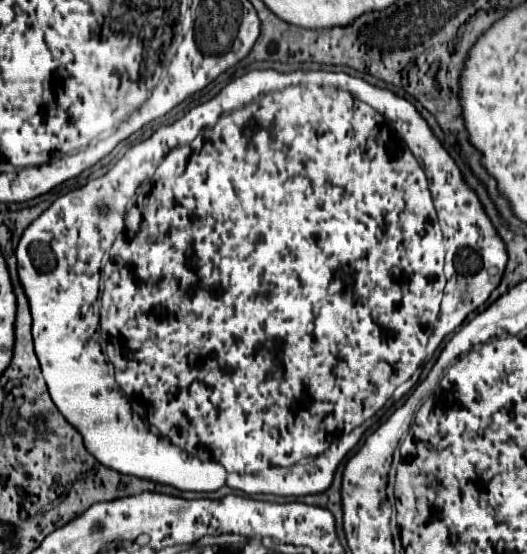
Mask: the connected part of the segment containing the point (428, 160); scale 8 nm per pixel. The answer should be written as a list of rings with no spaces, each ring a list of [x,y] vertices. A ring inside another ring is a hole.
[[[273,68],[269,70],[251,70],[239,78],[235,78],[233,82],[229,82],[215,98],[211,98],[209,102],[201,104],[201,106],[195,106],[191,112],[187,112],[183,118],[179,118],[177,122],[169,124],[169,126],[163,126],[159,128],[151,138],[131,146],[125,156],[107,172],[103,174],[101,178],[95,178],[91,182],[87,182],[85,186],[73,190],[73,192],[67,192],[65,196],[57,198],[25,232],[23,232],[23,238],[19,240],[19,246],[17,246],[17,270],[19,270],[19,278],[21,278],[21,284],[25,288],[25,294],[29,298],[29,304],[31,304],[31,316],[33,316],[33,340],[35,340],[35,354],[39,358],[39,364],[41,364],[41,370],[43,370],[43,376],[45,376],[45,382],[47,382],[47,388],[49,388],[49,394],[51,394],[51,400],[55,402],[55,406],[59,408],[59,412],[67,418],[67,422],[71,422],[79,434],[83,438],[87,438],[87,426],[83,426],[83,418],[79,418],[79,414],[83,414],[83,410],[79,410],[79,406],[83,408],[89,408],[89,412],[93,412],[91,416],[91,422],[93,424],[107,424],[109,428],[117,426],[117,424],[127,424],[131,422],[129,414],[131,414],[131,408],[135,404],[135,410],[139,410],[139,414],[143,414],[143,418],[147,418],[147,422],[151,422],[151,426],[155,426],[155,430],[159,430],[159,434],[163,434],[163,438],[167,438],[167,442],[175,442],[175,446],[179,446],[179,450],[183,450],[183,454],[187,454],[187,466],[183,466],[183,474],[179,474],[179,478],[175,478],[175,482],[179,482],[179,486],[183,486],[183,490],[219,490],[223,486],[229,486],[229,488],[235,488],[235,490],[241,490],[245,492],[247,496],[256,496],[261,494],[275,494],[275,496],[305,496],[305,494],[317,494],[317,492],[325,492],[331,484],[333,484],[333,476],[341,464],[341,460],[349,454],[349,452],[356,447],[361,436],[365,434],[365,430],[371,427],[376,420],[379,420],[384,413],[399,399],[406,395],[411,388],[419,381],[419,374],[421,374],[421,364],[425,364],[433,352],[437,350],[437,346],[443,342],[443,338],[447,334],[451,334],[457,326],[463,324],[463,320],[467,318],[467,314],[471,314],[473,310],[477,310],[479,306],[485,304],[485,300],[489,298],[489,294],[499,286],[501,282],[501,276],[503,276],[503,270],[505,270],[505,264],[507,264],[507,248],[505,248],[505,242],[501,240],[501,236],[497,234],[495,226],[491,224],[487,212],[483,210],[483,206],[479,204],[479,196],[475,194],[475,190],[465,182],[459,166],[455,164],[455,160],[447,154],[447,150],[443,148],[443,144],[437,140],[437,136],[433,134],[433,130],[429,128],[429,124],[425,122],[425,118],[417,112],[415,106],[411,106],[407,100],[399,98],[397,94],[393,94],[391,90],[383,90],[383,88],[377,88],[377,86],[371,86],[367,84],[365,80],[357,77],[350,76],[344,72],[325,72],[325,70],[295,70],[295,72],[277,72]],[[273,86],[287,86],[283,90],[277,90],[273,92]],[[391,124],[393,128],[399,132],[399,136],[407,142],[407,146],[411,150],[407,150],[405,142],[395,134],[395,130],[391,130]]]

